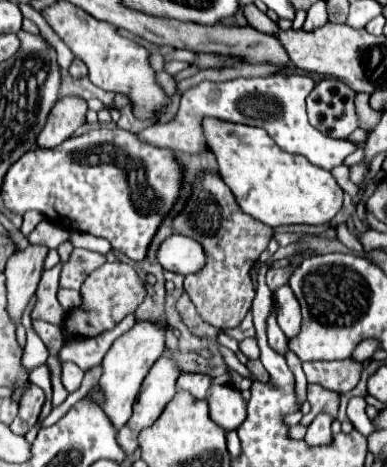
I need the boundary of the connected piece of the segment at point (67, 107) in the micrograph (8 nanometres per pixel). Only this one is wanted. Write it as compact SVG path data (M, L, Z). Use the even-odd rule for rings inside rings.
M63 97L61 101L57 101L47 117L43 131L37 137L35 147L57 147L65 139L69 139L81 125L85 125L85 113L87 103L79 97Z

